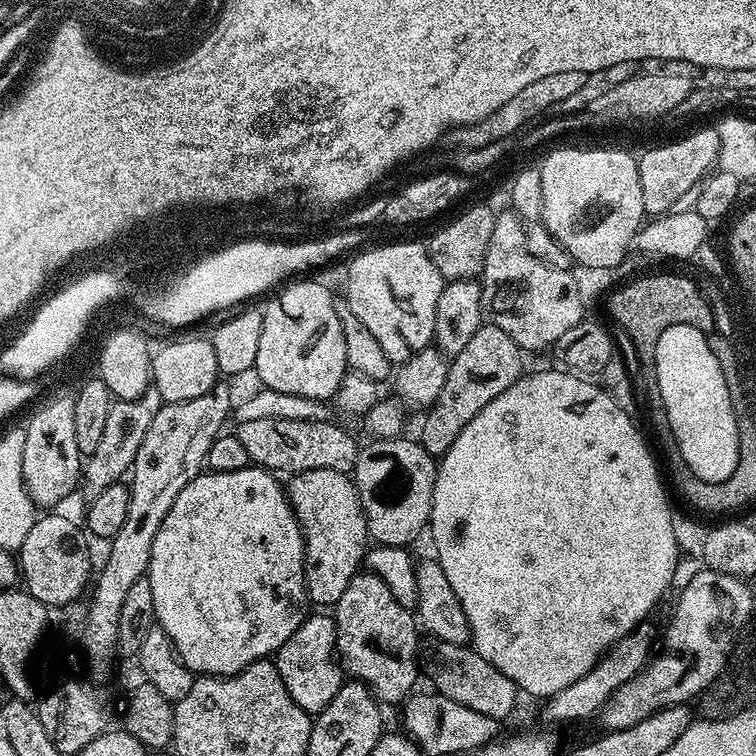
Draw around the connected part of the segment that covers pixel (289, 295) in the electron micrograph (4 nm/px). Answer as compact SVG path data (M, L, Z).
M308 278L281 287L280 296L263 305L262 338L258 341L254 376L270 390L328 402L335 397L339 384L349 371L346 341L342 322L335 310L337 297L328 293L326 285L304 279Z

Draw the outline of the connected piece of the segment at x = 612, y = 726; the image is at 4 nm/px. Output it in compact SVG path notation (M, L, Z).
M705 568L699 571L685 582L676 600L660 656L653 655L643 670L618 686L600 709L598 720L607 731L626 730L660 708L695 701L728 664L739 632L752 614L752 592L741 577Z

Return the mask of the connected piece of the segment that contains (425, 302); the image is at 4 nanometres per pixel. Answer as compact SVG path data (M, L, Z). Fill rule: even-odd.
M423 243L384 244L381 248L374 247L351 257L353 260L348 268L346 299L355 317L374 334L375 341L382 346L390 360L403 362L433 343L434 310L438 307L438 294L442 294L446 281L438 274Z

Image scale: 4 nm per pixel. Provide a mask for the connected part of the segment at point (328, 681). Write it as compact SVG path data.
M305 615L303 622L298 626L298 630L294 630L294 634L290 634L290 638L286 638L283 646L274 653L274 663L282 682L286 682L286 690L290 690L290 698L294 698L294 702L298 702L298 706L302 706L304 712L315 714L326 710L326 706L330 706L330 701L334 699L334 694L338 694L342 683L342 669L336 654L335 619L331 615Z

